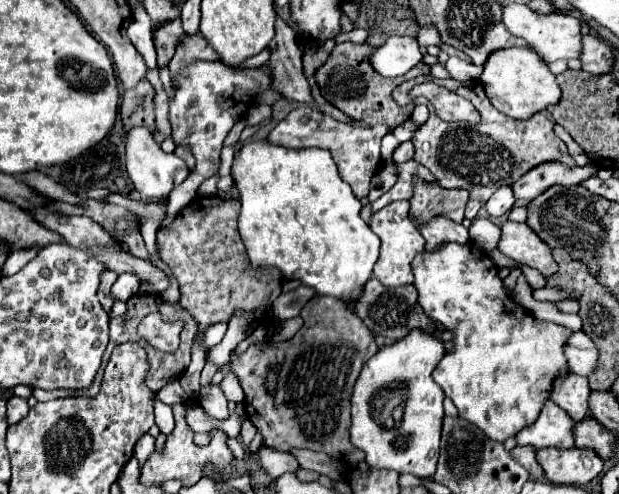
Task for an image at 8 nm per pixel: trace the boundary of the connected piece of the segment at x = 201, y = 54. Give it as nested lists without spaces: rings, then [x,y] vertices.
[[[201,34],[183,38],[181,46],[177,48],[177,52],[169,64],[171,80],[175,80],[175,72],[179,72],[179,68],[183,68],[183,64],[193,64],[195,60],[219,60],[219,54],[207,44],[207,40],[203,40]]]

